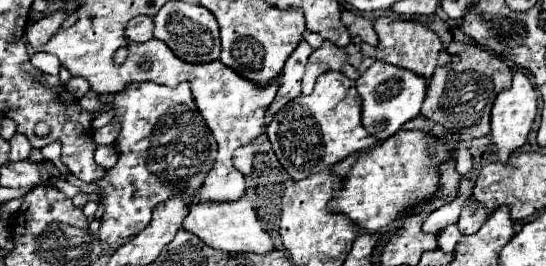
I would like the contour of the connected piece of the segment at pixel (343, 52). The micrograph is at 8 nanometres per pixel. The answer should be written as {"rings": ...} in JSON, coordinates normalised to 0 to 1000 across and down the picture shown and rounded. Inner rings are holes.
{"rings":[[[647,143],[639,173],[621,180],[606,158],[592,158],[588,180],[573,188],[559,278],[555,278],[555,353],[570,353],[581,286],[603,263],[617,263],[643,301],[654,301],[687,226],[661,203],[661,143]]]}

